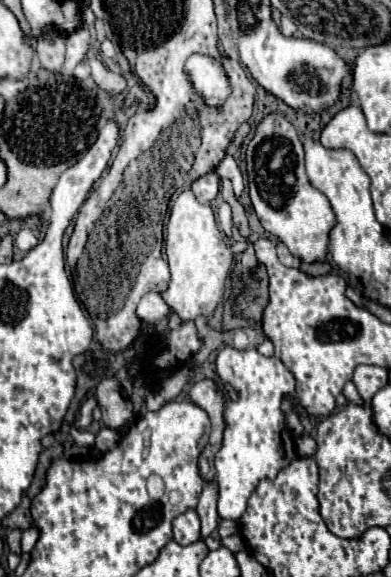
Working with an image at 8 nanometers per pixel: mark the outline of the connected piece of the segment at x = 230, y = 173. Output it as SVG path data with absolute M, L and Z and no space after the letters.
M230 155L224 157L224 161L218 165L216 173L218 173L220 177L226 177L226 179L232 181L232 187L234 187L234 195L236 195L236 197L242 195L242 191L244 191L244 177L242 177L240 167L236 165L236 161L234 161Z

